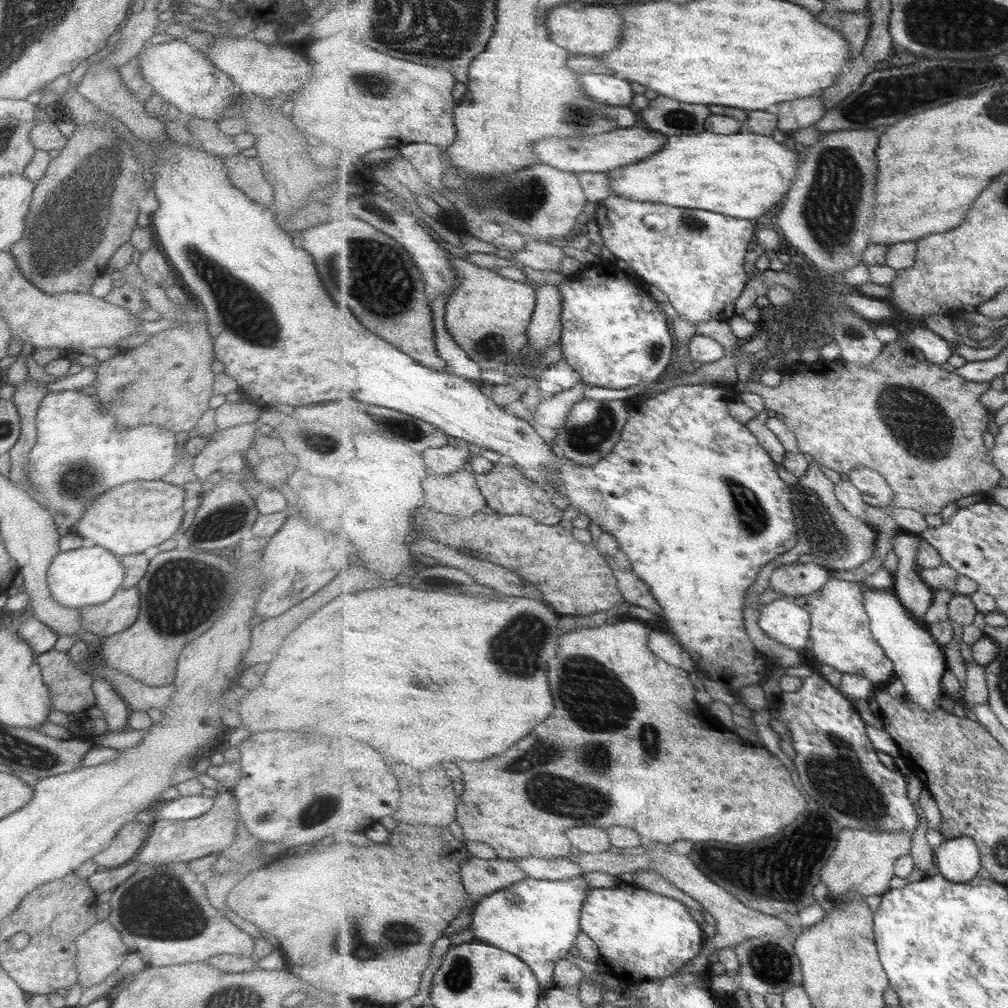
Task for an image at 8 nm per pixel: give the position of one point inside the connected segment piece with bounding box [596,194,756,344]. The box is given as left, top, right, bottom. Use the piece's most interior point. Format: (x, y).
(698, 258)

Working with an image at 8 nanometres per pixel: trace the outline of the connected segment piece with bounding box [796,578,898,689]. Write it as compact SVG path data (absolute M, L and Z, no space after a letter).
M832 578L822 591L801 596L796 602L812 613L812 649L820 663L828 664L843 674L866 676L874 682L876 689L888 686L898 677L894 661L873 633L866 593L861 583Z

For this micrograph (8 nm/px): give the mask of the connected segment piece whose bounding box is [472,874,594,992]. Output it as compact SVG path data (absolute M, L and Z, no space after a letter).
M585 874L572 876L564 880L540 880L526 878L514 886L488 895L479 902L472 925L476 941L491 944L512 954L518 954L535 971L544 992L556 986L555 973L558 961L571 957L570 950L577 947L577 941L583 932L583 908L587 902L593 886L586 882Z

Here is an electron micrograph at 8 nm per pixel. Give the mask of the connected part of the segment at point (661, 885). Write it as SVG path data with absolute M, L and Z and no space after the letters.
M642 869L638 870L638 872L634 872L633 882L643 886L644 889L652 890L653 892L658 892L658 894L670 896L671 898L676 898L676 900L684 902L684 904L692 910L700 910L700 912L707 910L693 897L686 894L685 891L652 870Z

